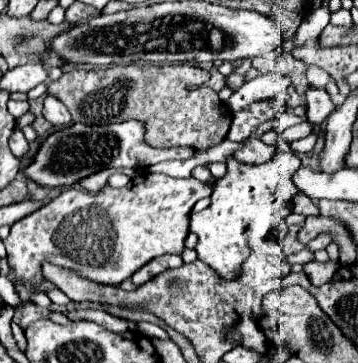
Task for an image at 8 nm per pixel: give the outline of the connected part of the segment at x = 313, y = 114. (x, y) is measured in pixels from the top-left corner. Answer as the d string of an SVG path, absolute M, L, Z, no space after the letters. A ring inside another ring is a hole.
M310 88L310 90L306 92L306 108L308 108L306 118L308 118L308 122L312 124L312 132L314 132L316 136L320 136L320 126L322 126L322 122L324 122L326 116L334 110L334 104L332 104L328 92L326 92L326 90L318 90L318 88Z

